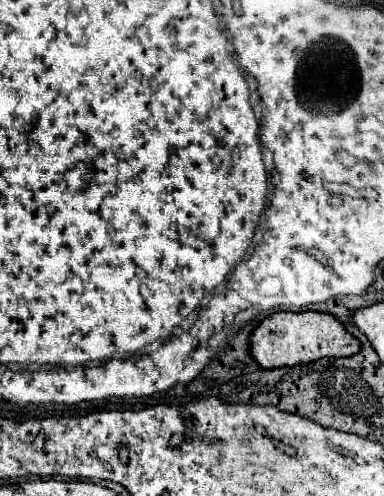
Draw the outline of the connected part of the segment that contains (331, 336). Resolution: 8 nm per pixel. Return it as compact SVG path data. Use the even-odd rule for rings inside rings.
M275 312L265 318L251 336L251 356L263 368L283 368L307 364L321 358L355 356L361 350L359 340L343 324L325 312Z

